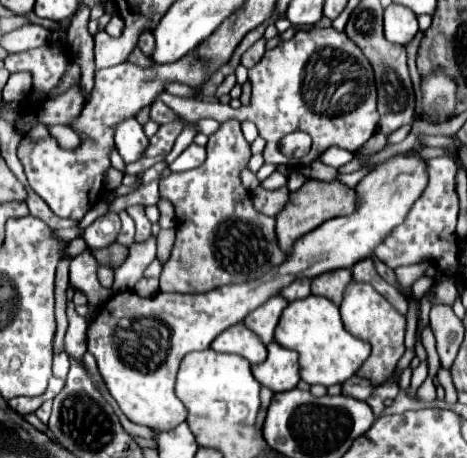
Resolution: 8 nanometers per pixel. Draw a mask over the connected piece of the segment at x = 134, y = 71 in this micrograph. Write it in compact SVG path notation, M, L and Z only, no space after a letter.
M197 47L187 57L183 57L183 61L175 61L175 65L139 67L131 61L123 61L107 69L97 69L89 101L85 101L81 115L69 123L69 127L81 137L81 145L77 149L59 147L57 139L51 135L43 139L21 139L17 157L25 169L29 187L51 207L57 217L81 221L105 193L105 175L111 167L109 155L115 145L115 125L119 125L119 121L133 119L143 107L149 107L159 97L159 93L165 91L167 83L177 81L199 89L209 81L209 77L209 61L199 55Z

